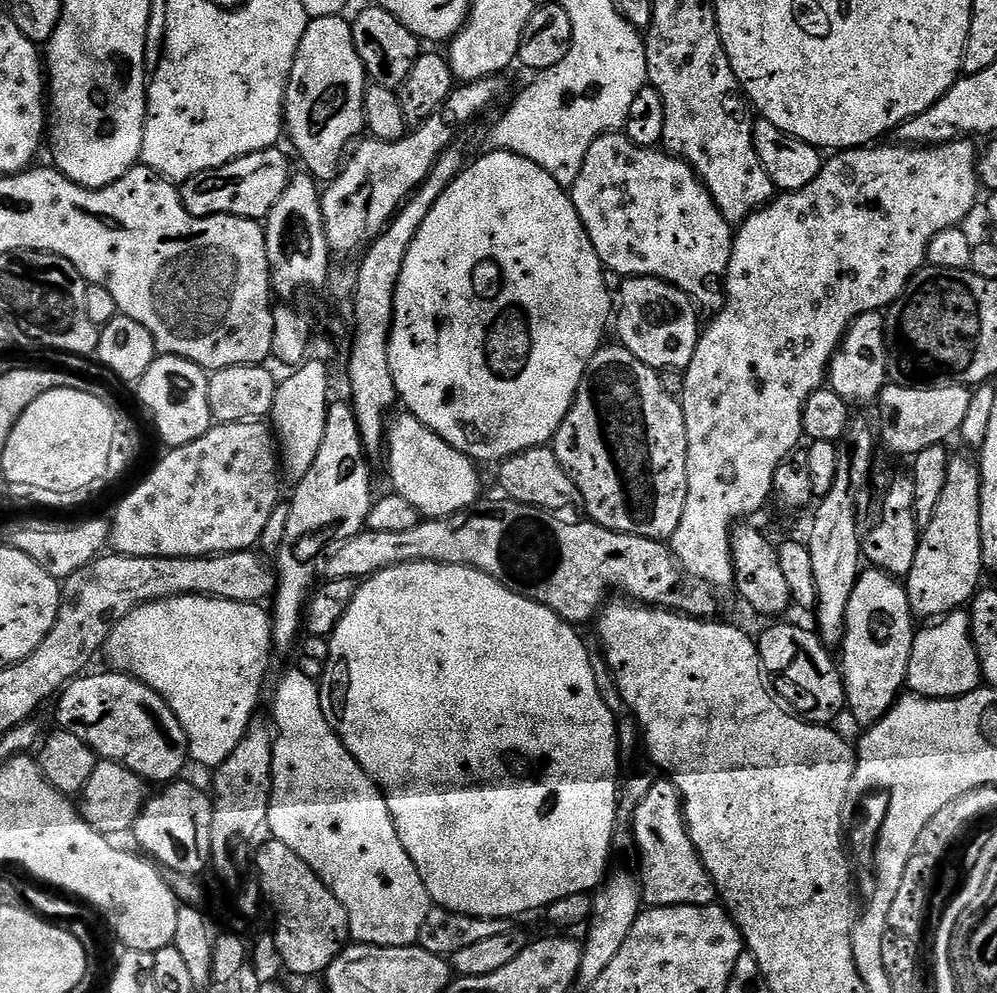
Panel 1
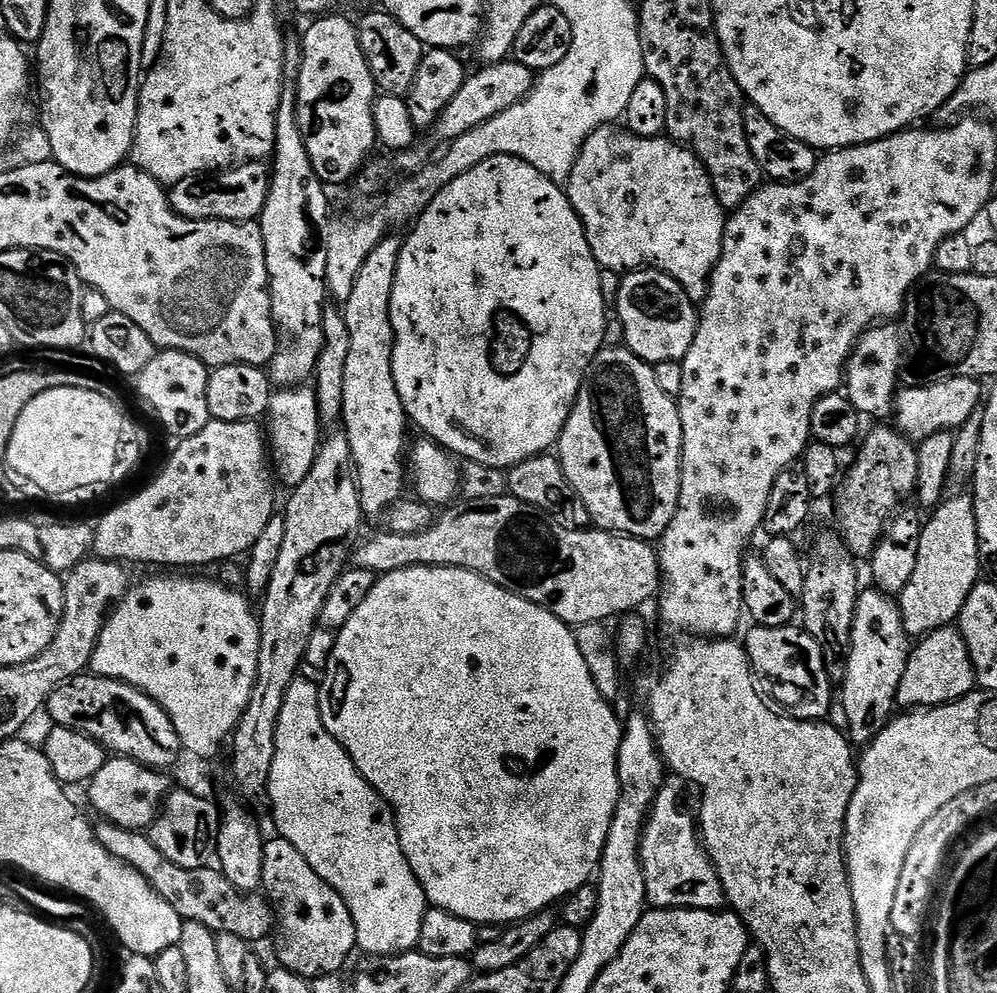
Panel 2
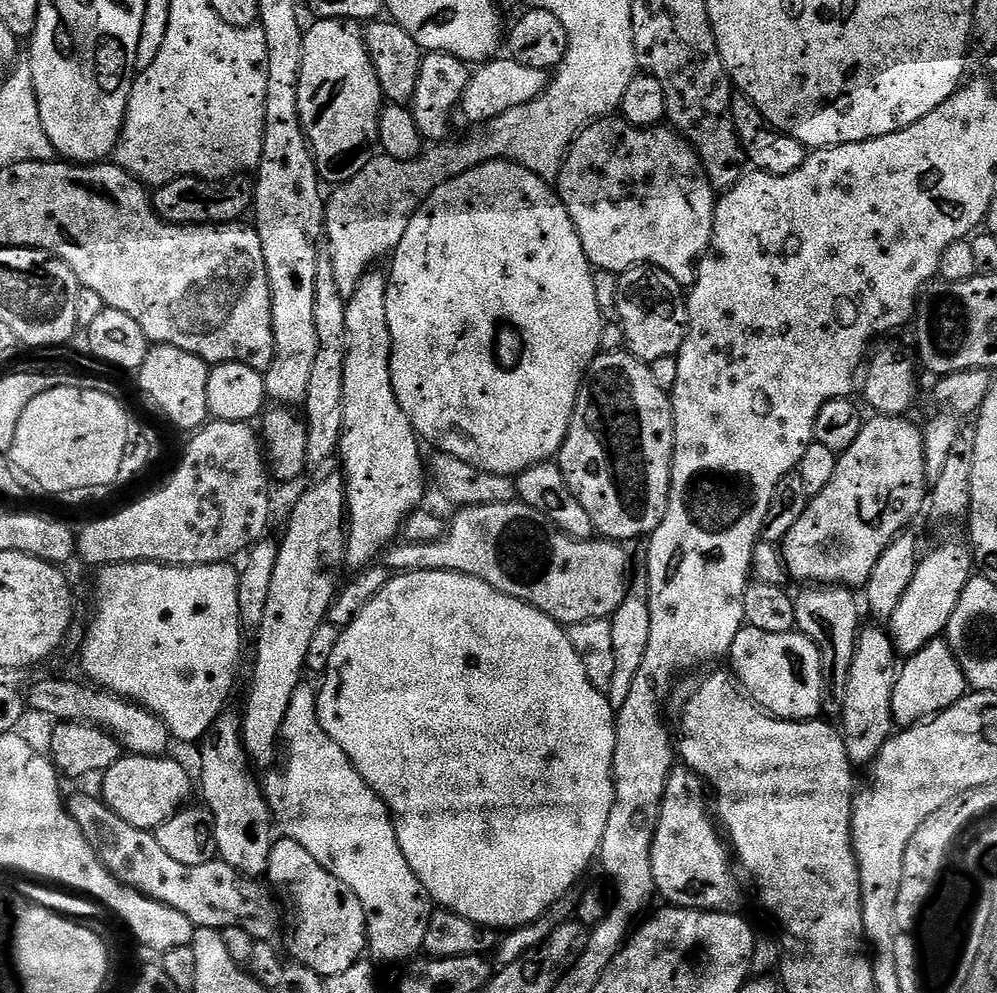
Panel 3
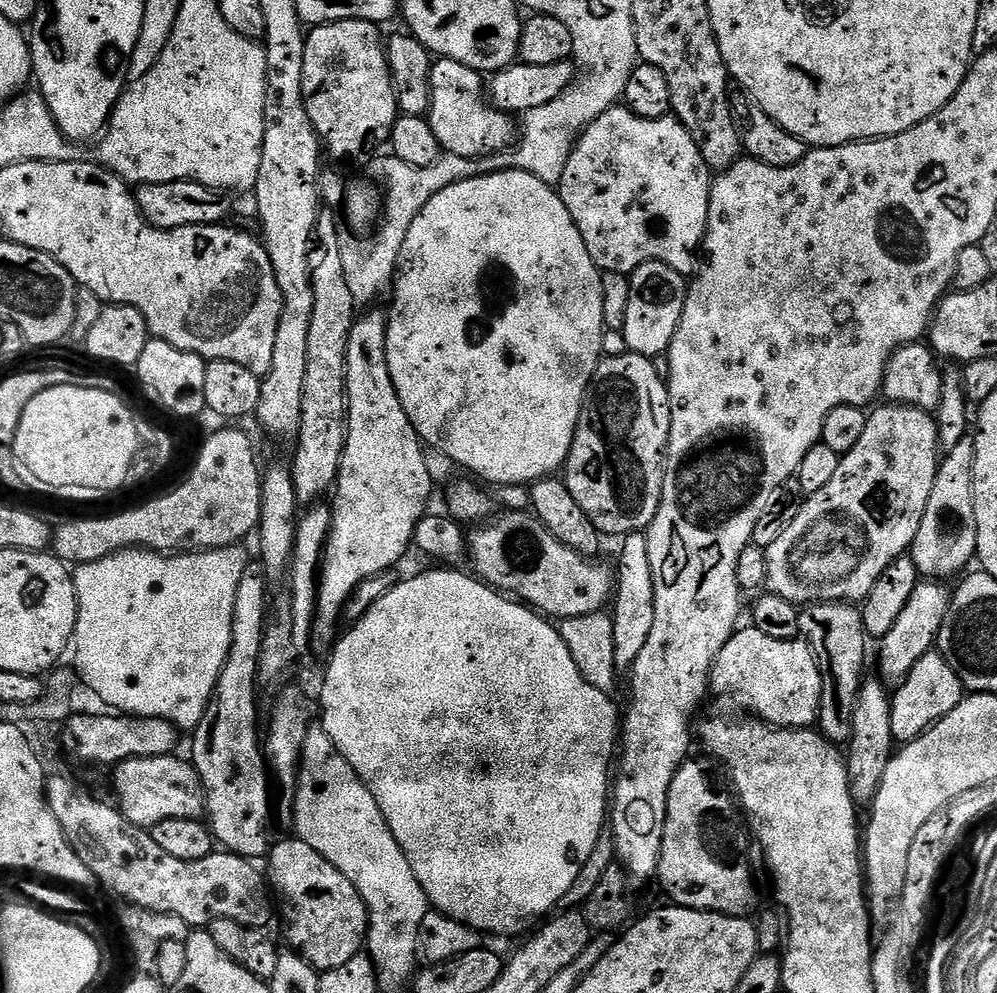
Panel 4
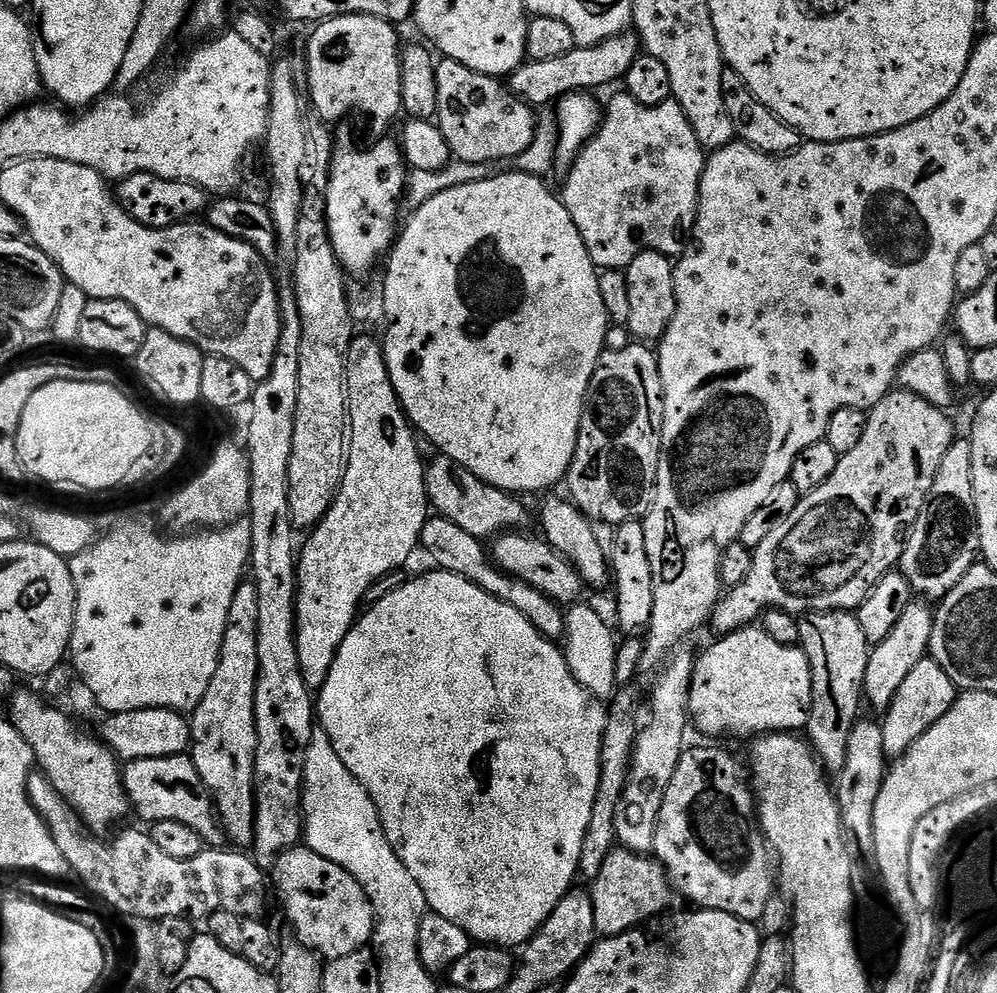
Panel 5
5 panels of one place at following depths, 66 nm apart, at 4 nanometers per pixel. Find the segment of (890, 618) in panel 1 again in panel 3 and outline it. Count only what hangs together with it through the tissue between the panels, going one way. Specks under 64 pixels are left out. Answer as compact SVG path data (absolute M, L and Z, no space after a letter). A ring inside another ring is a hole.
M861 627L856 637L856 653L848 671L848 685L844 691L842 735L846 754L853 765L871 765L886 741L894 735L892 718L892 695L896 685L898 653L892 644L892 637L880 628Z

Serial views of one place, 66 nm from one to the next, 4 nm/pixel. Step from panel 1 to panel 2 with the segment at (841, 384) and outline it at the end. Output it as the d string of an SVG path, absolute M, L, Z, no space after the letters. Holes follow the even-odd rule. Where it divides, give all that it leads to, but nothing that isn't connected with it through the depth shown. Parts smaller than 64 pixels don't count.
M888 322L873 326L860 335L854 346L852 357L844 370L843 391L848 400L860 411L861 417L873 416L876 422L893 415L896 410L896 393L901 387L900 370L902 367L902 332L899 327L891 328Z

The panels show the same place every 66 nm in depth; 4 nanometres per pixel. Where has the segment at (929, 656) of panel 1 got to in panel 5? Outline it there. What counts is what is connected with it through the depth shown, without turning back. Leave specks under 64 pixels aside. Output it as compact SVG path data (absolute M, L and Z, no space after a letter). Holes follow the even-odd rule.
M925 658L922 662L918 662L918 666L914 666L914 670L910 670L906 682L902 682L898 694L894 694L892 705L889 706L887 712L883 713L882 742L884 743L885 757L903 758L907 756L908 750L914 746L914 742L918 738L922 738L922 734L926 734L926 730L930 730L930 726L937 724L950 711L954 706L957 695L956 683L950 678L950 674L946 674L946 670L942 670L942 666L938 666L936 660Z

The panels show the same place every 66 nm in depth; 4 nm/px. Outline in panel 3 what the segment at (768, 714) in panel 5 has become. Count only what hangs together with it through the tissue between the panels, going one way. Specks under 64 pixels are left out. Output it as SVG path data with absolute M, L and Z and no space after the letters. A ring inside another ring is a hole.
M745 626L734 638L731 660L731 671L748 683L747 695L765 712L780 720L814 720L824 712L826 685L820 651L803 632L770 634Z

